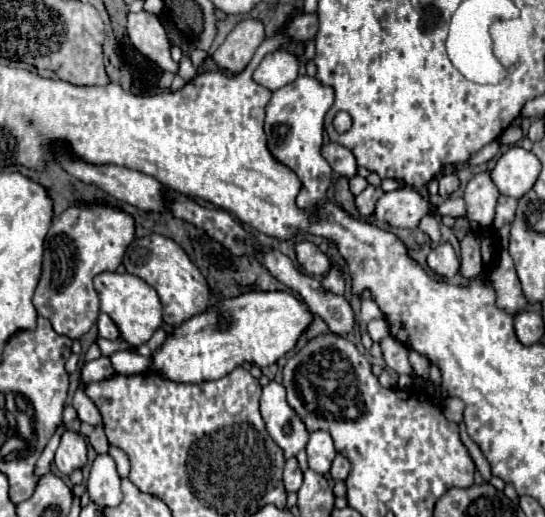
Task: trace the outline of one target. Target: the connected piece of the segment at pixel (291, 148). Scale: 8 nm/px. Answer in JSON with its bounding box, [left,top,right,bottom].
[266,75,334,209]

